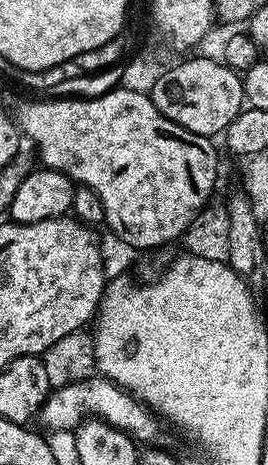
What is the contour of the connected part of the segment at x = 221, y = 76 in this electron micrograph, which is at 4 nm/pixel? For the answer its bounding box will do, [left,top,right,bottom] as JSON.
[149,56,244,138]

